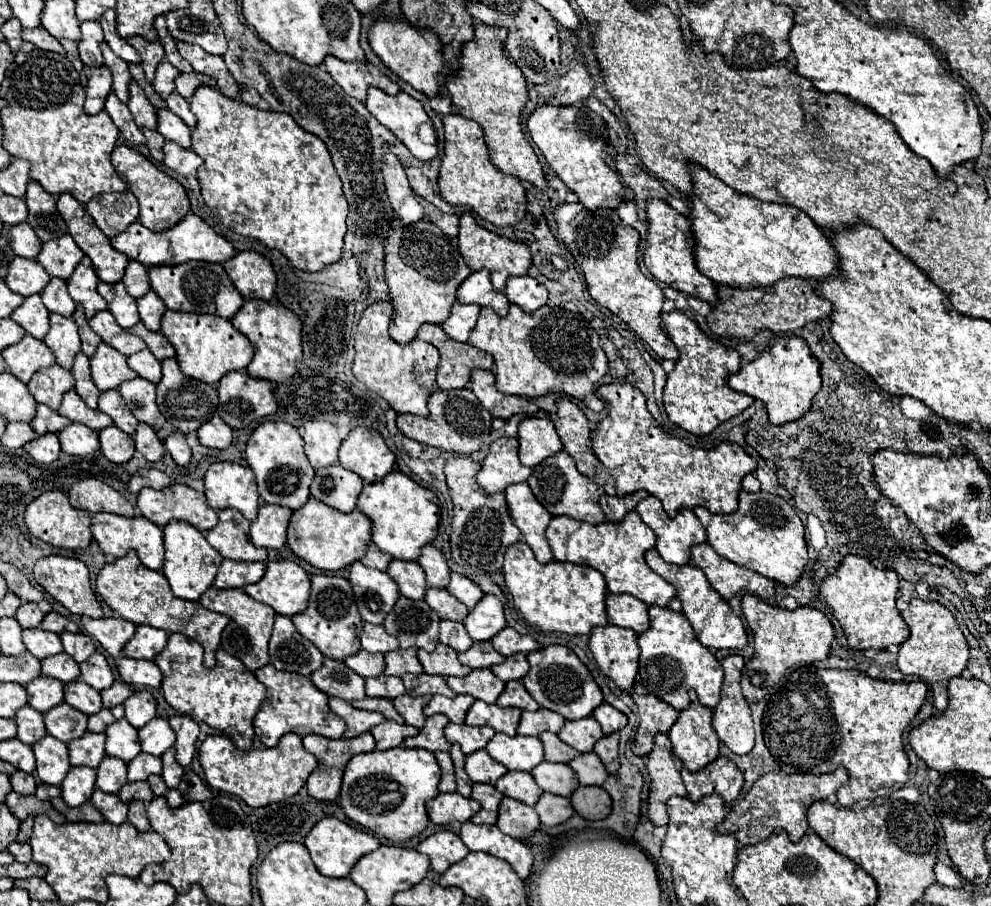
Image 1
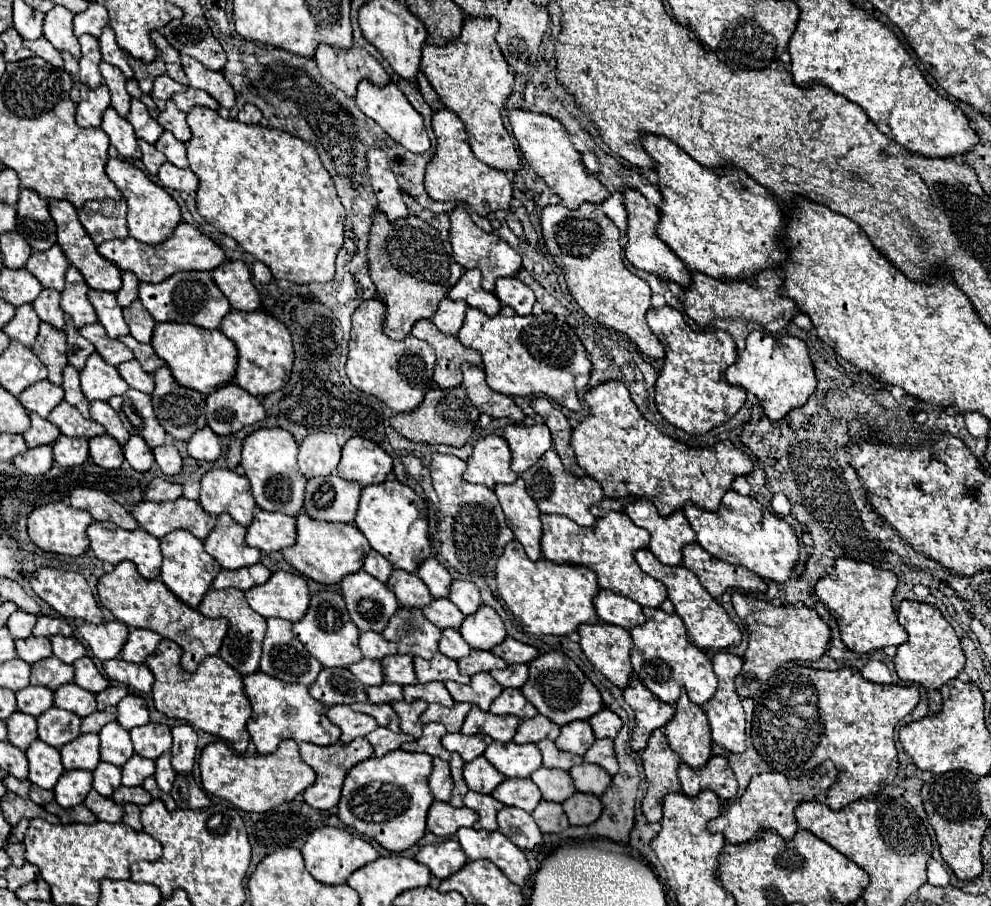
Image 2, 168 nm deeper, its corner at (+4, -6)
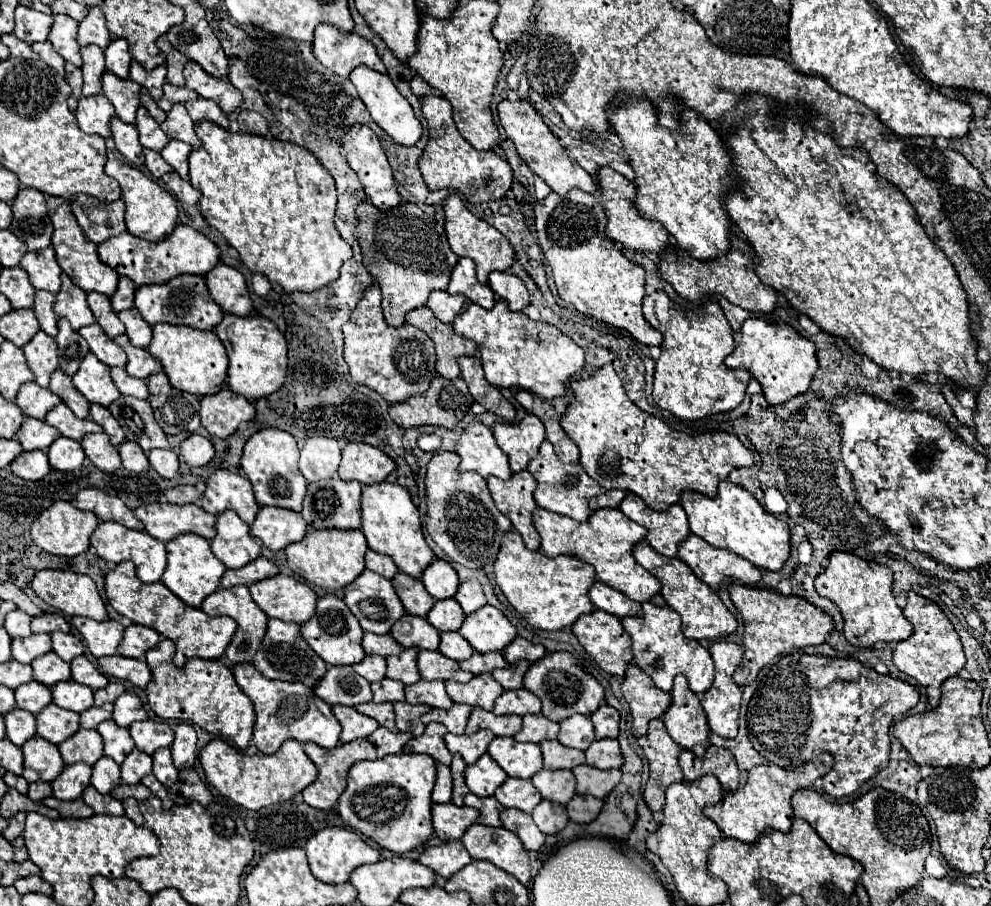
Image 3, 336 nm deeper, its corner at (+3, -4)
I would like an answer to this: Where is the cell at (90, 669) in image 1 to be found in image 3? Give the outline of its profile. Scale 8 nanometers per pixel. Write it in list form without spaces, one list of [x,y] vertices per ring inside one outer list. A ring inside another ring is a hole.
[[[77,656],[77,658],[71,660],[71,678],[79,684],[91,686],[93,690],[105,688],[107,682],[109,682],[105,678],[105,674],[101,674],[85,656]]]

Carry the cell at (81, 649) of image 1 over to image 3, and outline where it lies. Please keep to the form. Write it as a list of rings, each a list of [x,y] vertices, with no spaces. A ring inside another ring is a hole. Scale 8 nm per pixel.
[[[53,632],[53,652],[63,658],[65,662],[71,662],[75,656],[81,656],[85,646],[75,634],[63,634],[63,632]]]

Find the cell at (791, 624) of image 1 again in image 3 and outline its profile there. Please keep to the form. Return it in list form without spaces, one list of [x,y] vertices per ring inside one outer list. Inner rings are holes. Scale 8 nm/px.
[[[739,582],[729,584],[729,596],[745,622],[745,638],[743,638],[745,654],[733,674],[739,686],[745,686],[751,680],[755,680],[757,672],[767,662],[773,662],[777,656],[789,654],[791,650],[799,650],[803,646],[823,644],[829,632],[833,630],[833,618],[799,596],[783,596],[777,590],[755,588],[755,586],[749,588]]]

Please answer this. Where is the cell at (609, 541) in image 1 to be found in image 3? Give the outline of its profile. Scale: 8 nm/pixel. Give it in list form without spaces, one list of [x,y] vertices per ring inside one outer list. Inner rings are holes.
[[[537,506],[533,510],[533,526],[541,536],[541,550],[545,556],[549,558],[555,558],[559,554],[575,556],[591,564],[601,582],[609,584],[611,588],[623,592],[627,598],[637,602],[645,602],[651,596],[659,594],[661,586],[657,578],[653,578],[641,564],[637,564],[631,552],[635,542],[645,540],[647,530],[641,524],[627,518],[619,508],[599,508],[589,516],[589,520],[575,522],[569,516],[559,516]]]

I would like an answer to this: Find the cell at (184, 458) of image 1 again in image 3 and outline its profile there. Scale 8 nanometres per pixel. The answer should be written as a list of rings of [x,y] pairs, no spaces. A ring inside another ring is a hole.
[[[151,450],[147,454],[151,468],[163,478],[175,478],[179,468],[179,456],[173,450]]]

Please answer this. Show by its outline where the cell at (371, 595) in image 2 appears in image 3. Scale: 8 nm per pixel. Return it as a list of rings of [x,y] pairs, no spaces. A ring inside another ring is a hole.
[[[365,570],[345,588],[345,604],[365,632],[389,634],[391,626],[405,614],[405,608],[391,580]]]

